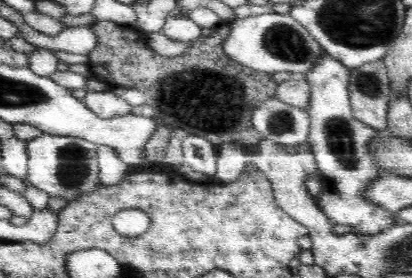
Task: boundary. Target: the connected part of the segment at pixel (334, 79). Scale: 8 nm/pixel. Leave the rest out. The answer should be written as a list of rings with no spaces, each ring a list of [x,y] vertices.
[[[325,52],[325,56],[314,64],[312,70],[306,72],[303,78],[310,86],[310,102],[307,108],[309,114],[310,126],[307,142],[310,143],[314,161],[316,161],[319,177],[321,178],[321,194],[317,198],[319,209],[334,224],[342,224],[342,226],[350,226],[351,234],[358,236],[378,236],[380,232],[392,228],[395,223],[394,216],[396,213],[387,211],[384,208],[376,208],[376,205],[364,199],[364,190],[368,188],[368,184],[372,180],[380,177],[382,167],[380,163],[373,158],[372,140],[380,138],[382,134],[368,124],[356,120],[354,118],[351,102],[350,102],[350,75],[351,71],[347,66],[334,59]]]

